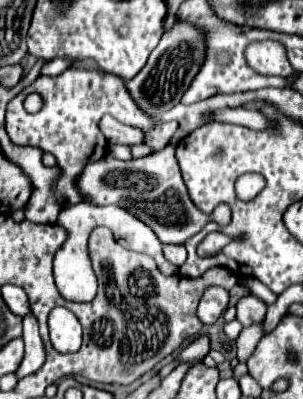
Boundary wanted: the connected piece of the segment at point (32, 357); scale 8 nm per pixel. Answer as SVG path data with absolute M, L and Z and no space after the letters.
M32 314L24 316L22 338L24 338L24 344L26 344L26 354L24 354L22 366L16 372L18 378L24 378L32 372L36 372L44 364L44 344L42 344L40 332L38 332L38 320Z

